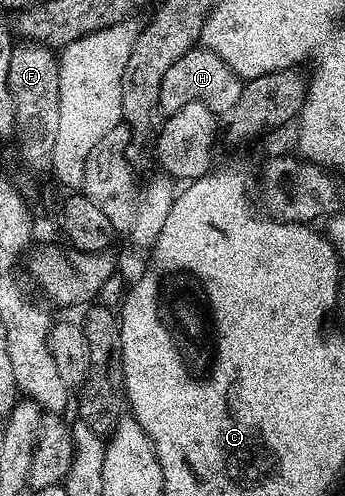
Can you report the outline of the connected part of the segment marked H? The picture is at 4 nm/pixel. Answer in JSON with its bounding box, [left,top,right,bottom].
[158,47,244,117]

